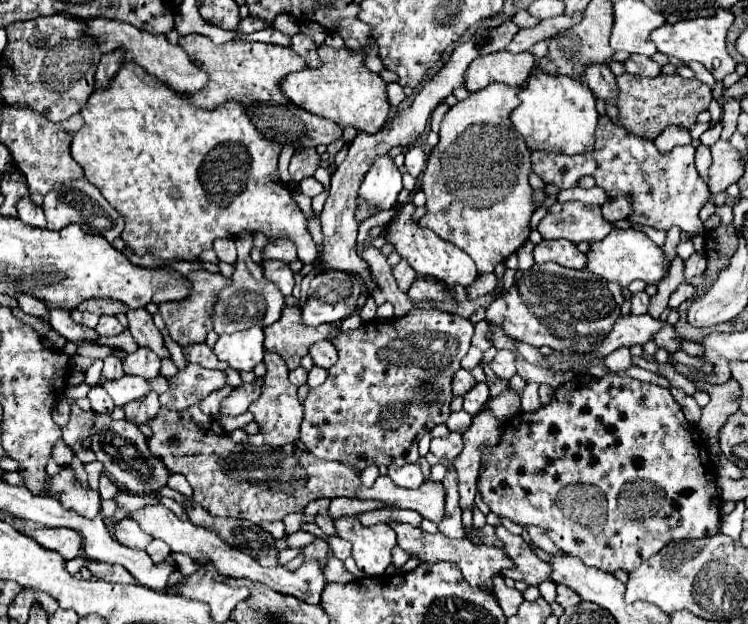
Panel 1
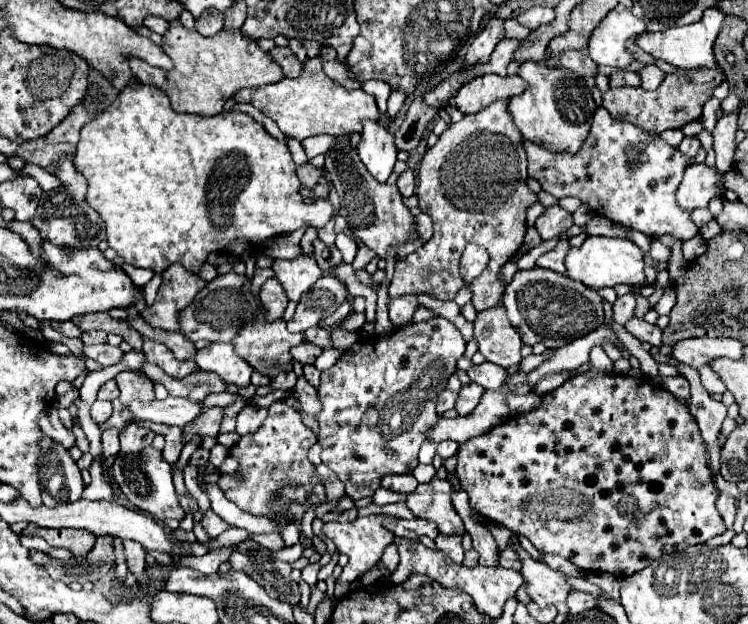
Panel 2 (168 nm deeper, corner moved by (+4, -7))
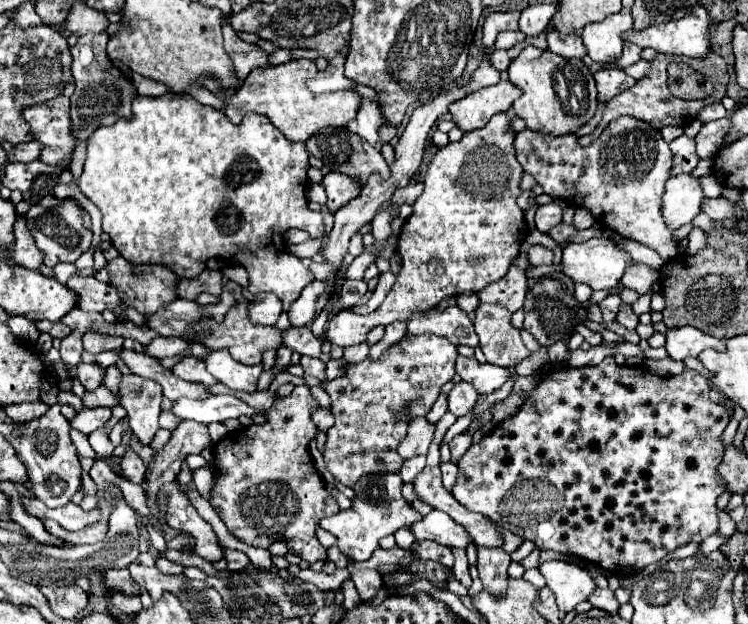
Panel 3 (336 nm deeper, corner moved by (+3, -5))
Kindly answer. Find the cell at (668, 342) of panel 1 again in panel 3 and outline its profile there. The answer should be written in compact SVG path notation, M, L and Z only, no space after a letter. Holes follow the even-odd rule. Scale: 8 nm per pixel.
M622 305L622 309L618 311L618 317L616 317L616 321L620 321L620 325L624 325L626 329L636 329L636 325L638 325L638 315L632 311L632 307L630 305Z

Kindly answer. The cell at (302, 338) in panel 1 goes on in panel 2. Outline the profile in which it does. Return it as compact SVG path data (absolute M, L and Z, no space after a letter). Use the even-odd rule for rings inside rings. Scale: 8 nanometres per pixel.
M259 313L259 317L251 319L249 323L245 323L245 325L241 327L241 331L233 337L231 343L233 343L233 347L235 347L235 353L237 353L241 359L245 359L245 361L247 361L255 371L259 371L261 375L273 379L273 377L277 377L277 375L283 373L283 371L291 371L291 361L293 361L293 359L291 359L289 349L291 349L293 345L301 343L301 341L303 341L303 333L289 333L283 319L277 319L277 321L269 323L269 321L265 321L263 315Z

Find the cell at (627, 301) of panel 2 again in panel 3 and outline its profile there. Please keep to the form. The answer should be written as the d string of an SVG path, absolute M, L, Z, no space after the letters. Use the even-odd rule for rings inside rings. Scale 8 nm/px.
M610 293L610 295L608 295L604 301L600 301L598 305L600 305L600 309L602 309L604 321L614 321L614 319L616 319L616 313L618 313L618 309L620 309L620 305L622 305L622 299L620 299L618 293Z

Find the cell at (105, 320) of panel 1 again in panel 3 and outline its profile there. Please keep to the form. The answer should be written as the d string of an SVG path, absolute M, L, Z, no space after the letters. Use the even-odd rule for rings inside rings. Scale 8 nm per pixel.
M86 333L84 335L84 351L88 353L102 353L102 351L112 351L122 347L122 337L112 337L112 335L102 335L102 333Z

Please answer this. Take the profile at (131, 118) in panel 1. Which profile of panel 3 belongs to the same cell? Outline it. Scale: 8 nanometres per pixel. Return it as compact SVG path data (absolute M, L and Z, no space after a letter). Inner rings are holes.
M164 93L162 97L136 97L132 101L132 117L124 119L118 117L118 121L110 127L98 127L90 139L88 139L88 155L86 155L86 163L84 163L84 171L78 177L78 187L80 191L102 211L104 221L102 221L102 229L110 235L112 245L118 249L118 253L130 261L130 263L162 263L162 265L170 265L176 275L184 277L184 279L192 279L198 277L198 273L202 273L206 261L210 257L222 257L228 261L234 261L238 265L244 265L250 273L250 293L262 293L262 291L270 291L274 293L282 303L284 303L284 311L290 309L290 305L300 297L300 291L312 283L312 273L308 267L302 265L302 261L290 253L282 253L282 233L286 233L288 229L296 227L296 229L304 229L308 233L314 233L318 237L324 235L324 219L322 213L312 211L308 207L308 199L304 195L306 191L306 167L308 167L308 149L304 143L290 143L278 129L274 129L274 125L270 125L270 121L264 115L258 113L246 113L246 117L242 119L240 125L234 125L224 113L216 111L214 107L208 105L200 105L196 103L196 99L192 99L190 95L174 95L174 93Z

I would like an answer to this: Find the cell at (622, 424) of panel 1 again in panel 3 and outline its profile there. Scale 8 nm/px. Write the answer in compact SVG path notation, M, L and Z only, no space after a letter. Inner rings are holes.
M606 357L600 365L588 365L578 369L556 367L548 377L544 377L536 385L536 389L530 393L530 397L524 401L524 405L516 415L496 425L492 433L484 435L482 441L478 445L472 445L468 453L458 461L460 473L452 487L452 495L466 509L482 513L490 521L500 523L504 529L532 541L540 549L554 549L564 555L580 557L588 563L598 565L602 571L610 575L618 575L618 577L634 575L634 571L642 571L644 567L662 561L668 553L676 551L678 547L690 541L700 543L708 535L718 531L716 499L724 493L722 479L718 477L718 467L724 457L722 433L730 419L722 405L710 401L708 393L710 393L710 387L706 379L692 369L686 369L682 375L676 375L676 377L660 377L650 373L646 367L616 365L614 357Z

